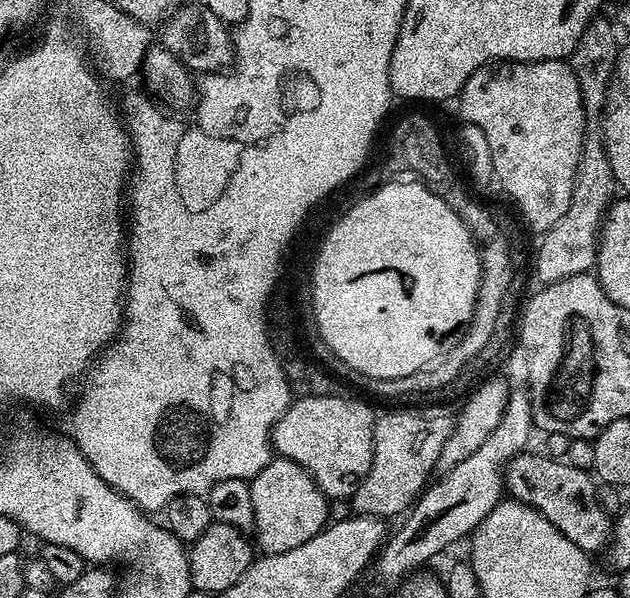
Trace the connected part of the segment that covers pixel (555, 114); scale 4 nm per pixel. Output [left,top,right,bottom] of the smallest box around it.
[460,61,586,232]

